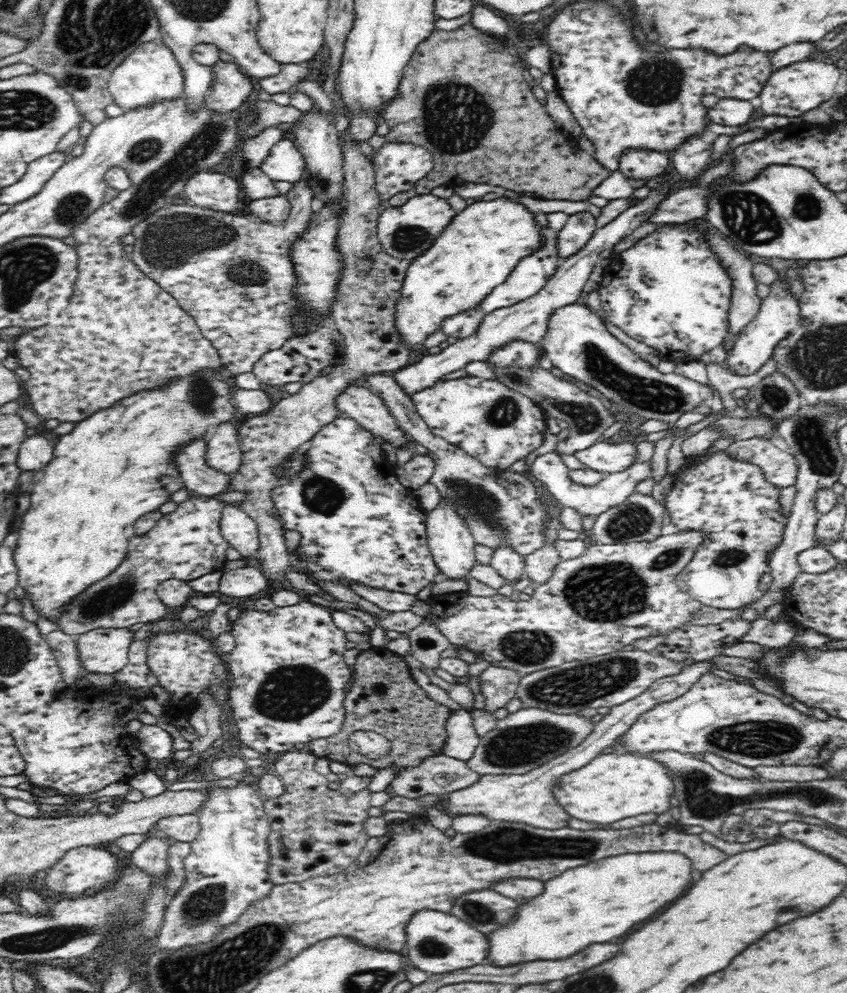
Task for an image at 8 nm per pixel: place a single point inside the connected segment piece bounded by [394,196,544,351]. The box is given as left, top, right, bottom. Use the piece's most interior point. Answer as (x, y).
(475, 254)

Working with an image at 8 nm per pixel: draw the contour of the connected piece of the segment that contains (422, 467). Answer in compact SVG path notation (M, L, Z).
M418 454L404 465L397 466L395 473L402 487L415 491L426 485L436 470L436 461L426 454Z

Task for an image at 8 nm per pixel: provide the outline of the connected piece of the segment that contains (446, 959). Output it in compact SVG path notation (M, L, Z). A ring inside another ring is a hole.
M430 909L417 910L412 914L406 925L405 946L408 948L407 958L412 961L414 967L431 975L482 964L486 958L486 950L490 948L482 932L474 930L452 914Z

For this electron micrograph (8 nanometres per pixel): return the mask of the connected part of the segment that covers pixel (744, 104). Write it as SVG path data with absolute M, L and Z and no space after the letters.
M720 97L713 108L708 108L710 120L724 126L742 126L756 116L757 112L748 100Z

